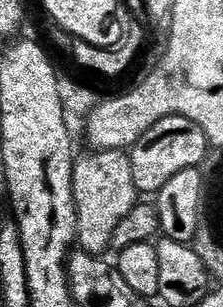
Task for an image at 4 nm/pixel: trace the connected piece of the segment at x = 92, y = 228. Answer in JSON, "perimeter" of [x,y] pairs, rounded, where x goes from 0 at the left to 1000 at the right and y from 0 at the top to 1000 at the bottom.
{"perimeter":[[[408,489],[359,498],[327,547],[327,651],[345,691],[345,801],[377,827],[462,834],[498,814],[525,730],[596,691],[614,622],[596,599],[587,521],[561,489]]]}

